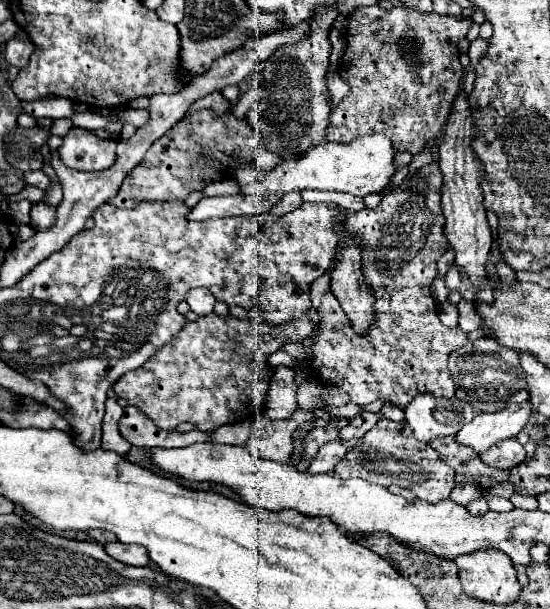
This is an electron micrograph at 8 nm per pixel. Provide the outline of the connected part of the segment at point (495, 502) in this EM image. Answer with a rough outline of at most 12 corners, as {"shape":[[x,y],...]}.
{"shape":[[489,496],[489,509],[506,512],[514,508],[509,499]]}

